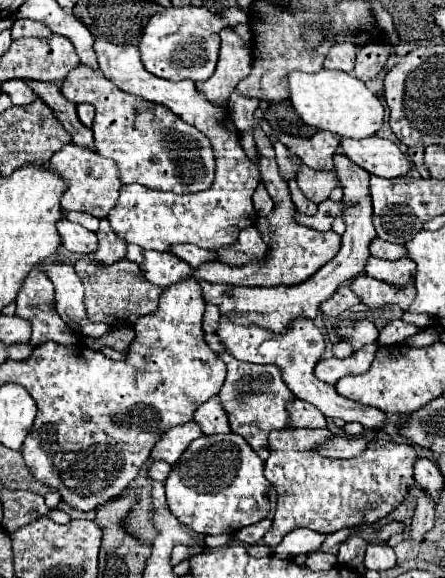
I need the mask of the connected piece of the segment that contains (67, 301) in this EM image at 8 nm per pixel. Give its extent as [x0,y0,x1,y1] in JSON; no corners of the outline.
[44,264,110,338]

